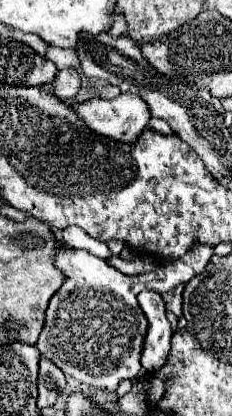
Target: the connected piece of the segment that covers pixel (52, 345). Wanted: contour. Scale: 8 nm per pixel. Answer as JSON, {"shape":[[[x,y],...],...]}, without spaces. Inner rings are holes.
{"shape":[[[194,242],[190,252],[180,260],[170,260],[148,274],[126,276],[86,250],[60,248],[56,254],[56,266],[66,274],[66,282],[50,300],[46,324],[36,344],[38,350],[66,376],[114,392],[122,380],[134,380],[142,368],[140,352],[144,348],[148,320],[136,300],[140,290],[162,288],[162,282],[166,288],[166,280],[182,280],[180,272],[188,272],[190,280],[204,270],[210,256],[212,248],[209,245]]]}

